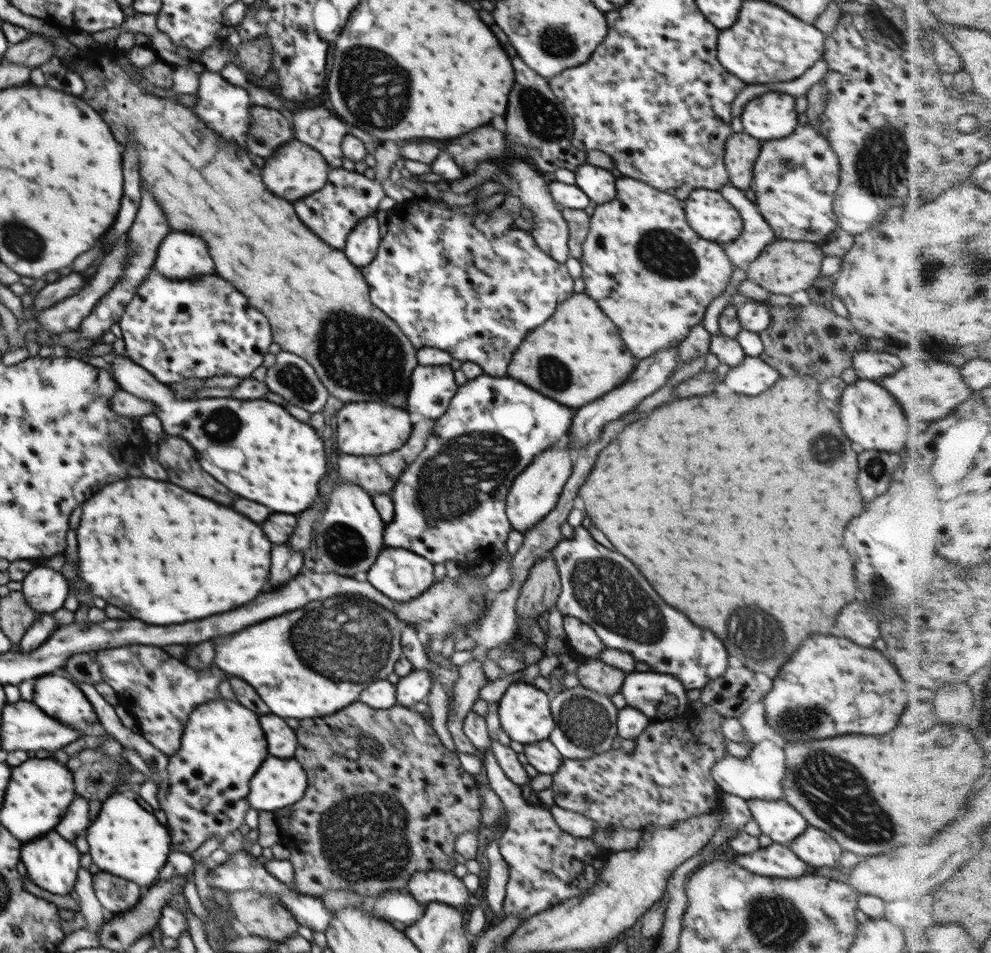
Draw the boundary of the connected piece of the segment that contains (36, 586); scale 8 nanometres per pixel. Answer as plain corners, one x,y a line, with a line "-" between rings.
38,564
22,581
22,593
28,606
36,612
62,611
71,588
69,581
45,564

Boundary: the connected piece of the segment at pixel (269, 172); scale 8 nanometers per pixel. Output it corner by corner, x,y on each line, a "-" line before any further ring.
292,138
290,142
282,143
272,156
266,158
266,164
262,168
262,178
270,192
294,203
320,190
327,183
329,169
330,166
321,152
301,140

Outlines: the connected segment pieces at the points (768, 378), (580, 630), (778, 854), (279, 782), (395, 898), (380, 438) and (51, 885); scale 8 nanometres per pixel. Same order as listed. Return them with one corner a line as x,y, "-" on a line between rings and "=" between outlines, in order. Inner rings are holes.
745,356
738,366
731,367
723,382
734,392
756,396
756,394
768,390
780,378
778,370
768,365
760,357
=
572,616
563,617
563,628
566,632
569,651
579,661
598,659
599,652
605,649
596,631
585,622
=
772,843
752,854
729,854
736,864
767,877
798,878
806,874
808,863
798,858
788,845
=
269,756
249,784
249,805
254,810
274,811
297,803
308,788
303,766
293,758
=
384,891
374,905
372,915
383,919
398,931
404,931
422,918
425,905
407,891
=
350,402
338,411
337,418
340,450
344,454
353,456
379,457
399,450
402,444
406,444
413,429
413,424
410,422
410,416
406,410
396,410
396,408
392,408
388,404
380,404
380,402
=
55,829
36,840
24,842
21,848
21,861
26,866
29,879
40,888
60,896
66,896
75,887
80,857
75,843
64,840

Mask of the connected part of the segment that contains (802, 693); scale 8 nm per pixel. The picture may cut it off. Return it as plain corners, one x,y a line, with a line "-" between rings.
812,634
773,678
771,691
763,696
762,703
768,725
784,738
783,743
806,742
842,734
888,734
898,724
906,704
912,704
912,700
918,700
920,704
924,700
923,696
920,698
920,684
918,698
912,698
912,686
906,686
906,690
904,686
906,682
902,682
896,668
878,650
862,648
846,638

